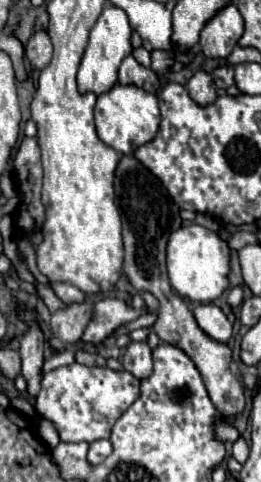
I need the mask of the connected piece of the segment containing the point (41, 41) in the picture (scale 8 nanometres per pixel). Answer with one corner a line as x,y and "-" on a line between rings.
42,30
42,32
36,32
28,44
26,44
26,58
30,60
30,64
36,68
36,70
42,70
50,58
52,58
52,42
50,42
50,36

